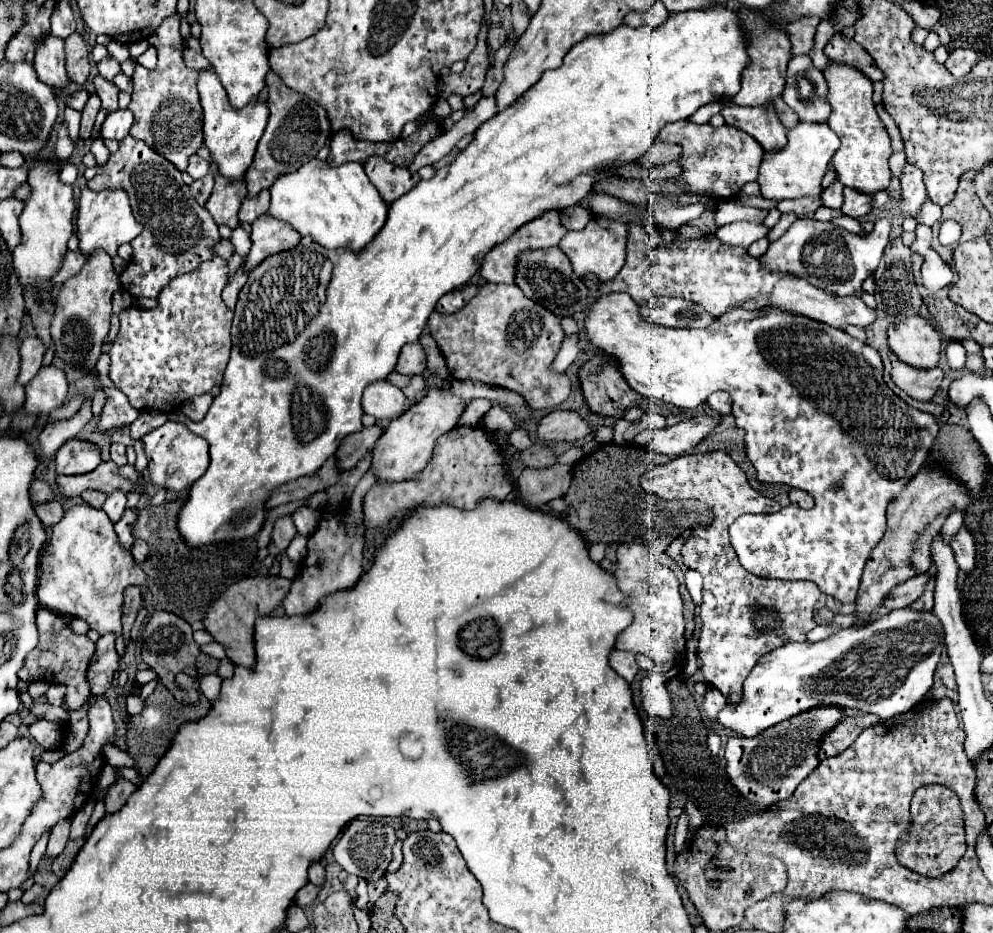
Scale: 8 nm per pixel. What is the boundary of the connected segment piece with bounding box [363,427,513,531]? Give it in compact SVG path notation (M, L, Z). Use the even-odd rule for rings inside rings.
M455 427L449 433L441 435L431 459L431 465L425 467L411 483L397 485L373 485L365 495L363 513L365 513L365 531L385 529L391 521L401 523L409 517L419 505L451 505L457 509L471 511L483 499L503 501L511 491L513 483L507 483L503 471L503 459L497 451L497 445L489 441L487 431L475 433L473 427Z

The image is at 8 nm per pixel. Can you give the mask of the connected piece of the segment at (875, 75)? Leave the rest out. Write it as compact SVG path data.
M841 33L831 37L831 41L825 45L823 53L833 63L843 63L843 65L859 69L871 81L883 81L883 73L875 67L871 55L867 55L867 51L859 43L855 43L853 39L843 37Z

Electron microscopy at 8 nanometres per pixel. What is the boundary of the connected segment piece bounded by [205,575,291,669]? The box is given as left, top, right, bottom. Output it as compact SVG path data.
M257 575L237 581L217 601L213 601L213 605L205 615L205 627L215 637L215 641L219 641L225 647L227 657L235 665L243 665L247 669L255 667L255 637L253 637L255 621L257 617L267 617L273 609L277 609L281 601L287 597L289 589L291 589L289 579Z

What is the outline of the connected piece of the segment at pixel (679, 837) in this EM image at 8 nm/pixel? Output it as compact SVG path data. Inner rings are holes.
M683 811L675 825L675 853L679 853L683 849L687 833L689 833L689 815L687 815L687 811Z

